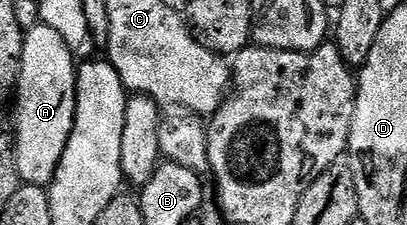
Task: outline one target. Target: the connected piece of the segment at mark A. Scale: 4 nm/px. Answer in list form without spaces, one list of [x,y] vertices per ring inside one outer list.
[[[37,23],[33,30],[24,34],[21,42],[21,71],[17,75],[17,170],[22,182],[26,185],[48,186],[53,180],[55,171],[59,167],[59,159],[63,159],[63,151],[67,147],[67,139],[75,123],[77,110],[77,71],[78,66],[73,65],[75,55],[63,43],[62,37],[51,31],[51,27]]]

